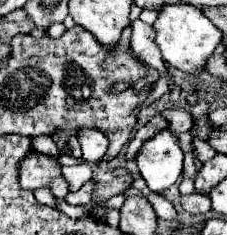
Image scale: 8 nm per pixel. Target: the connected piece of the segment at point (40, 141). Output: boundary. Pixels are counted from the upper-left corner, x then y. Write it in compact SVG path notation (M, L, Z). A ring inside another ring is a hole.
M36 136L31 138L31 146L34 150L40 153L45 153L46 155L51 155L51 157L59 157L60 151L57 146L48 136Z

